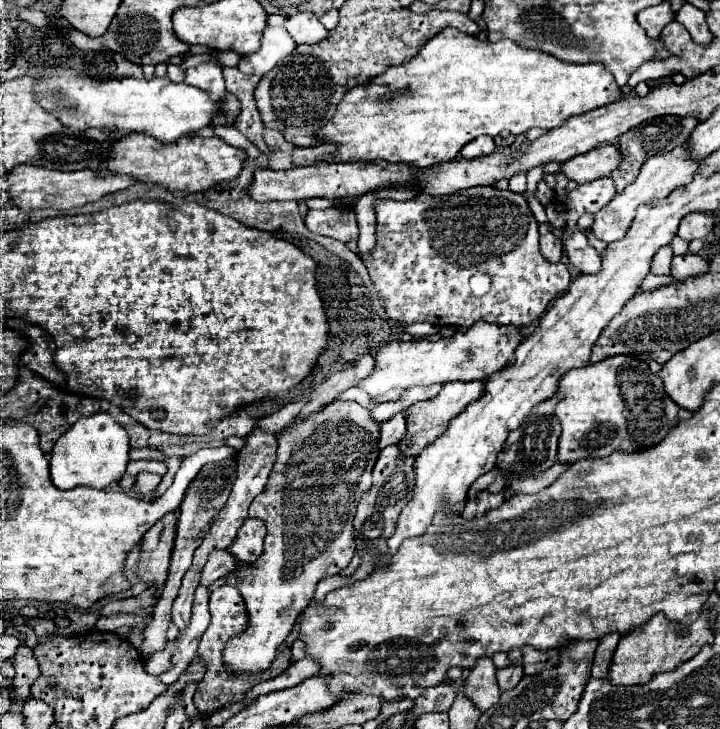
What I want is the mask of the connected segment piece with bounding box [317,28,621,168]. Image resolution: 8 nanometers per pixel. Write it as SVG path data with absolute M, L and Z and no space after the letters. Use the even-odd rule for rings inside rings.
M445 28L409 62L391 66L385 74L349 90L339 102L331 124L323 126L317 132L317 138L337 148L333 154L325 156L325 160L329 158L331 162L385 160L427 168L443 164L445 160L455 160L461 148L481 134L497 136L501 132L509 132L519 136L535 126L551 130L561 126L569 116L585 114L619 98L621 90L615 84L613 74L607 72L603 64L561 62L541 50L521 48L511 40L489 42L463 34L455 28Z

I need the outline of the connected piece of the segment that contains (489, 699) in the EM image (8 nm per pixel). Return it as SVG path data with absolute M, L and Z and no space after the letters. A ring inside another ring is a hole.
M491 658L477 660L475 668L469 670L469 676L465 678L463 692L469 696L469 700L479 708L479 712L487 712L493 704L499 700L499 686L495 680L495 666Z

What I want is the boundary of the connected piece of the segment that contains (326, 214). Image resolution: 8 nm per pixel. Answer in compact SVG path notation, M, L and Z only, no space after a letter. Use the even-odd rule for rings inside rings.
M327 208L327 210L307 210L305 226L321 236L329 236L339 242L357 240L357 218L353 208Z

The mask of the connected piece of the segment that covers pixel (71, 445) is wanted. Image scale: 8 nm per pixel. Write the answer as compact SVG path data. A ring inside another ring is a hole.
M93 414L87 418L79 418L53 446L51 452L51 480L59 490L71 490L77 486L87 488L109 488L113 486L125 472L129 458L129 438L127 432L109 416L109 414Z

